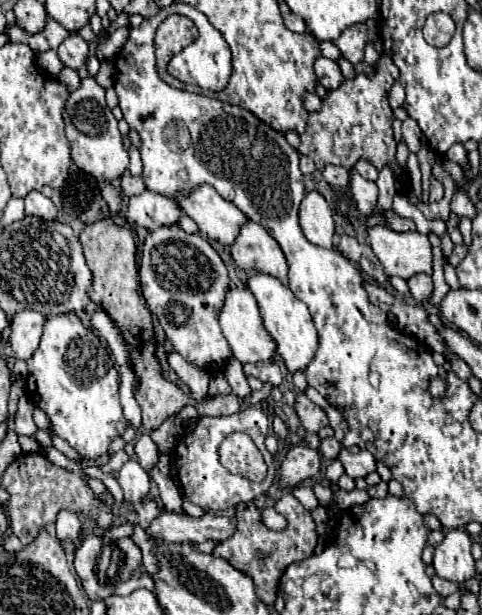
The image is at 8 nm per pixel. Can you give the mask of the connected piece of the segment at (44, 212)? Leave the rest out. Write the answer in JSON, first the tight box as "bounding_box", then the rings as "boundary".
{"bounding_box":[26,191,56,219],"boundary":[[[32,191],[26,195],[26,215],[36,215],[44,219],[56,219],[56,207],[54,203],[44,197],[40,191]]]}

